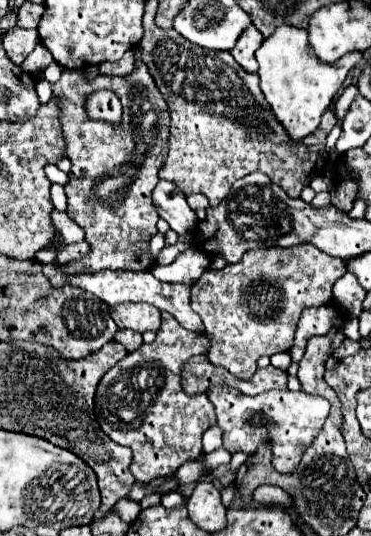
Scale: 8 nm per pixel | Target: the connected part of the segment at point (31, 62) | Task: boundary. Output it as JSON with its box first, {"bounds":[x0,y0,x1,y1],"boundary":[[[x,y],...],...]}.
{"bounds":[20,45,54,75],"boundary":[[[38,45],[38,47],[24,59],[24,63],[20,65],[20,71],[30,73],[30,75],[38,75],[38,73],[44,71],[50,63],[54,63],[50,51],[46,51],[46,47]]]}

